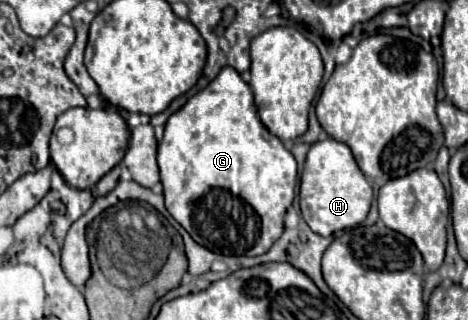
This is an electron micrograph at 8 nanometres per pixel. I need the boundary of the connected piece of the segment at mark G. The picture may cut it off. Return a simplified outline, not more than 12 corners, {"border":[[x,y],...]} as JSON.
{"border":[[224,67],[168,119],[168,213],[220,255],[284,233],[296,159]]}

